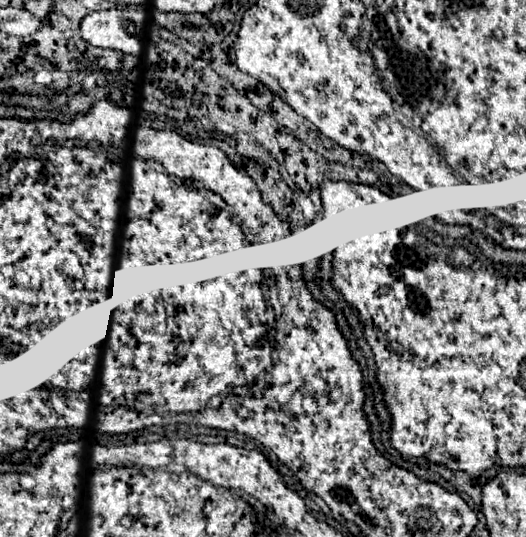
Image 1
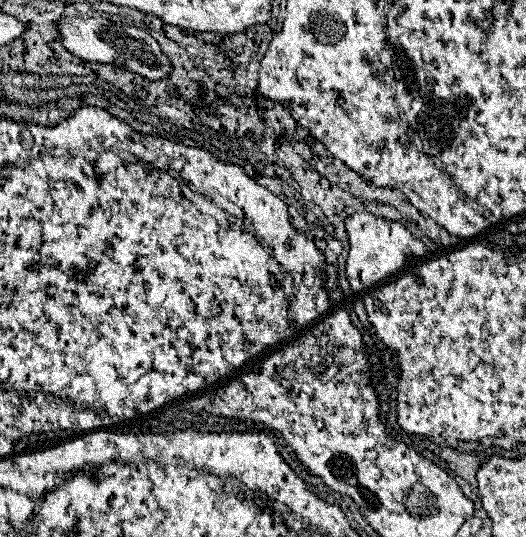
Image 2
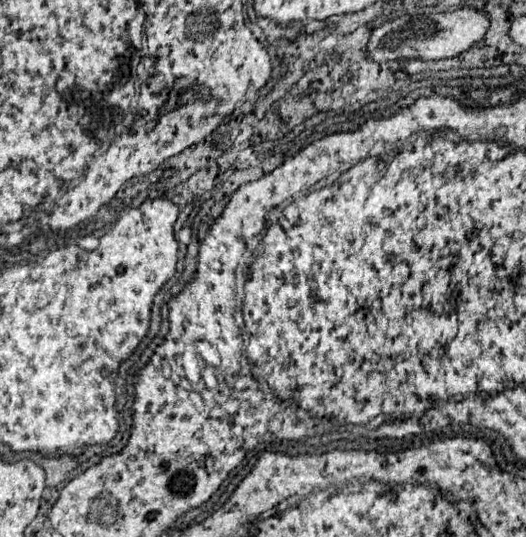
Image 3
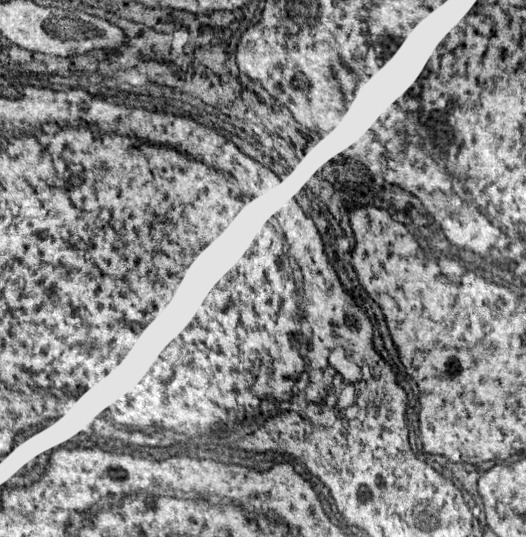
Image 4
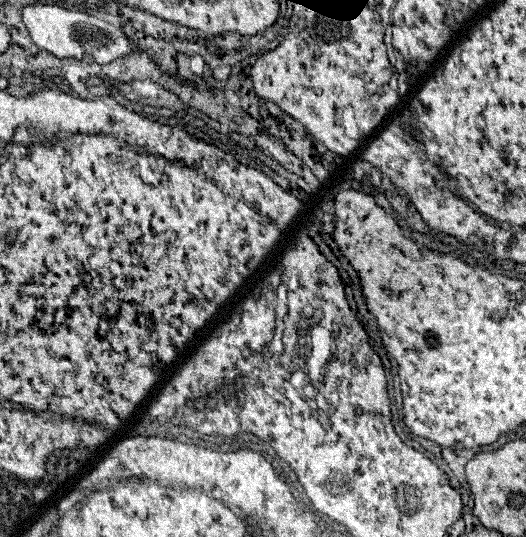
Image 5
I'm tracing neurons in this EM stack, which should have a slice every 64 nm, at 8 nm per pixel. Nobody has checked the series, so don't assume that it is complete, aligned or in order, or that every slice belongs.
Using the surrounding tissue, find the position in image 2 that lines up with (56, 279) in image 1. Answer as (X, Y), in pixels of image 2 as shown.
(49, 302)

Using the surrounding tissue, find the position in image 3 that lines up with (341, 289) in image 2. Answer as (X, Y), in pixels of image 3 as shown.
(189, 276)

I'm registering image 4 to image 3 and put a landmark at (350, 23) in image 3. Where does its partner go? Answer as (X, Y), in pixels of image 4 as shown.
(157, 18)

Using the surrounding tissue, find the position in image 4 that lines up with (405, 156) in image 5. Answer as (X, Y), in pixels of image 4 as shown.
(429, 176)

